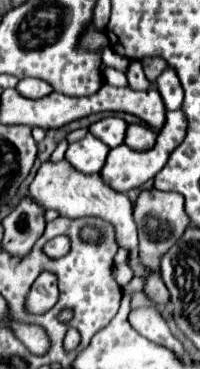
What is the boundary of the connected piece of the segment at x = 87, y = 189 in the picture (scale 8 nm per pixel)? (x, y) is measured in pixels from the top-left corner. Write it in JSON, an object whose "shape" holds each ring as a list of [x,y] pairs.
{"shape":[[[66,160],[62,162],[44,162],[38,170],[38,174],[32,180],[32,200],[38,202],[42,208],[52,208],[56,210],[60,216],[66,218],[84,218],[84,216],[98,216],[102,220],[108,220],[114,230],[116,230],[116,242],[120,248],[128,250],[128,264],[134,272],[134,276],[144,280],[144,294],[152,300],[152,302],[162,302],[168,304],[170,302],[170,294],[168,288],[162,282],[160,272],[150,270],[148,266],[142,264],[140,260],[140,252],[138,252],[138,230],[136,230],[136,222],[132,218],[132,202],[126,194],[112,190],[110,186],[106,186],[100,178],[100,174],[80,174],[78,170],[72,170],[72,166],[68,166]]]}

